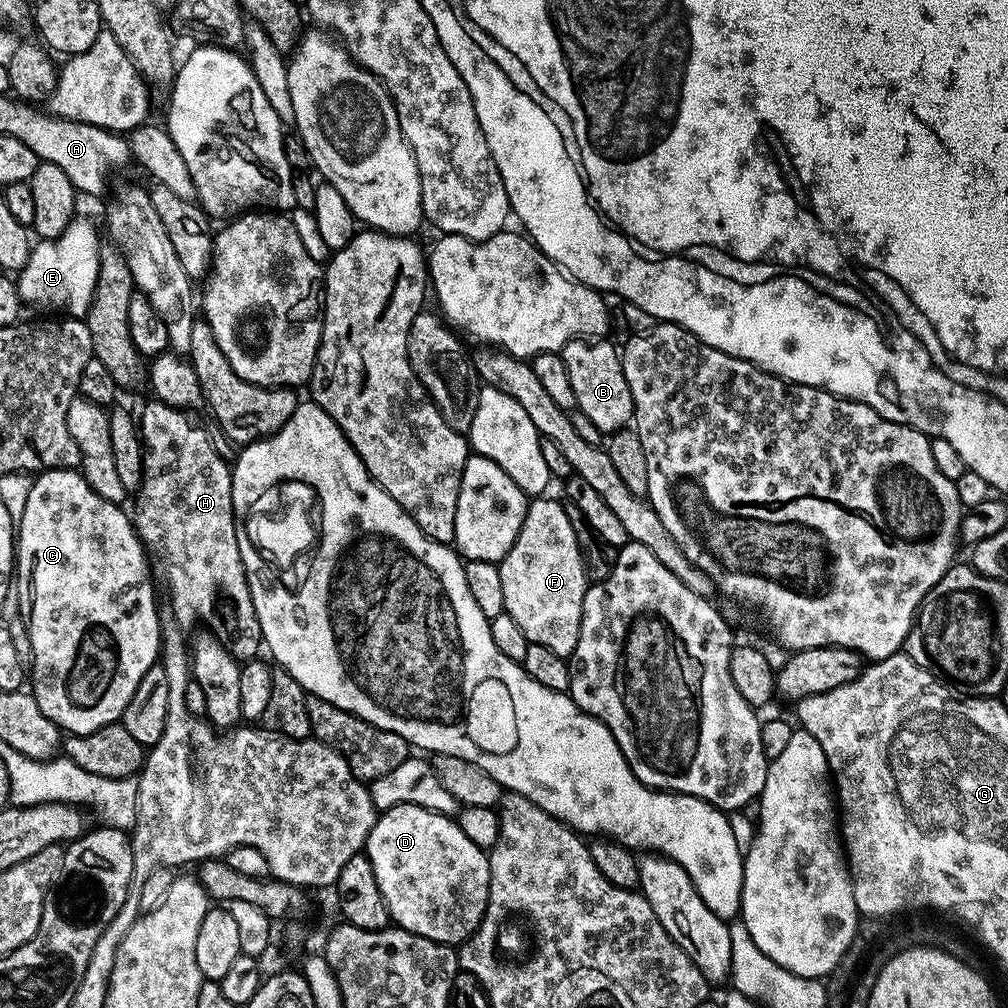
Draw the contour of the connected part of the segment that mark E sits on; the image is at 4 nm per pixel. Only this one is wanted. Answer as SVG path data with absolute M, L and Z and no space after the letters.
M83 214L73 216L70 226L58 238L40 240L33 247L27 266L18 273L15 281L20 299L25 305L37 304L40 308L57 308L57 313L67 314L72 318L87 317L88 307L94 298L94 286L98 282L98 266L100 265L100 249L102 239L96 234L96 228Z

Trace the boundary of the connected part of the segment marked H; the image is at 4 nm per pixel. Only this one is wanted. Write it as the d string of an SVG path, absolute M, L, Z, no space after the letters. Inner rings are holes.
M155 398L149 399L149 401L149 404L141 412L138 412L138 431L144 441L146 451L144 453L144 482L140 485L138 495L135 497L135 499L137 498L136 516L134 512L136 534L149 549L157 548L160 551L161 558L164 559L164 580L168 583L168 596L172 599L173 604L171 604L171 607L181 617L193 616L194 619L201 620L204 623L203 627L224 644L226 650L236 661L247 662L257 659L258 652L256 651L262 648L262 637L260 635L260 623L256 614L257 603L250 594L250 586L246 582L246 570L242 566L242 554L239 550L241 533L236 532L236 512L232 509L234 501L232 498L232 469L229 461L226 462L220 457L220 452L212 445L207 430L202 425L195 424L188 417L191 415L185 409L163 404L161 400Z

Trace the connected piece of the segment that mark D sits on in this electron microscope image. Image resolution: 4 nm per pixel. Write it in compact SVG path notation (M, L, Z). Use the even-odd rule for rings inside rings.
M417 804L385 808L377 815L376 825L370 830L363 851L374 870L378 890L386 902L391 923L395 927L404 928L422 938L430 938L435 944L449 946L463 945L476 931L488 908L488 852L474 846L474 842L463 833L453 817L431 812L429 808Z

